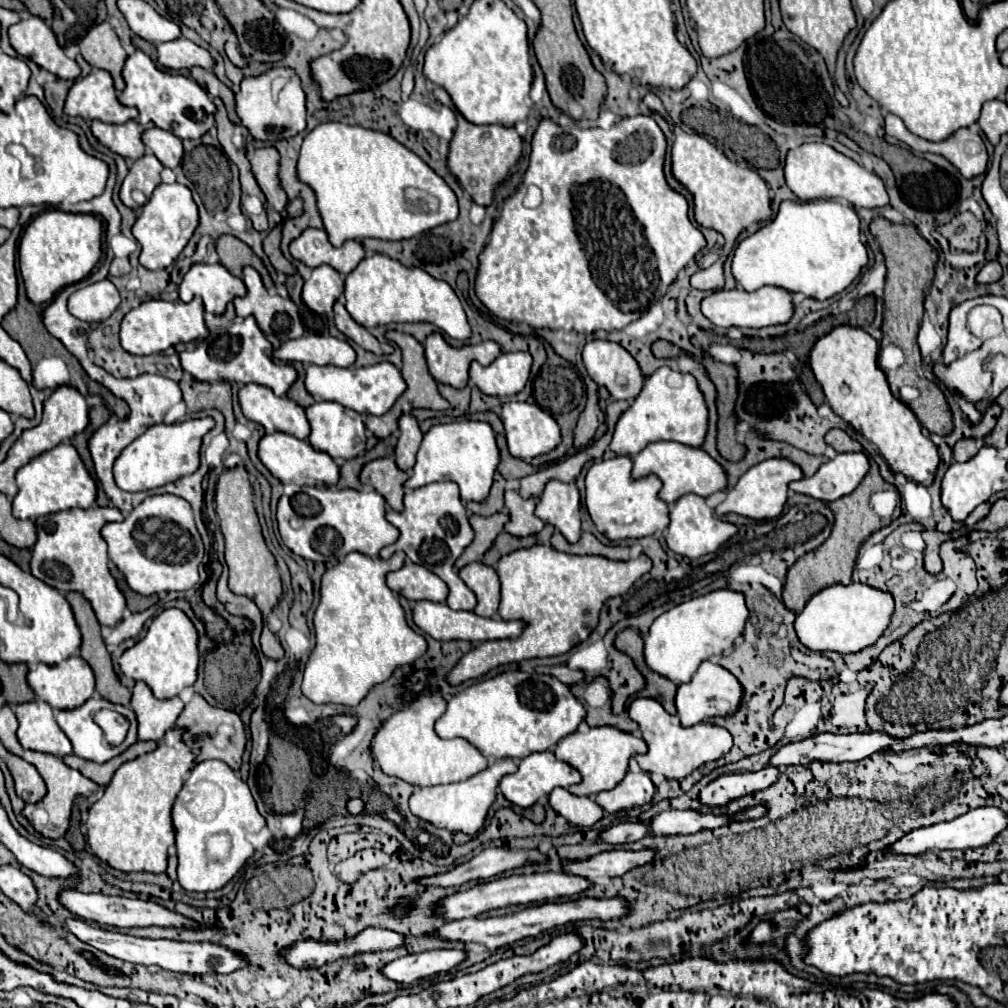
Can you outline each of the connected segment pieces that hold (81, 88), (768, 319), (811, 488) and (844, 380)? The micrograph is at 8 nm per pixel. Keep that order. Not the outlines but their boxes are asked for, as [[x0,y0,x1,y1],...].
[[64,69,139,123],[700,287,792,327],[788,451,870,503],[810,325,940,485]]

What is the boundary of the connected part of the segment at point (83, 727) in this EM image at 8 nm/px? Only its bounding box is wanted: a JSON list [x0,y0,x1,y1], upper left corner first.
[56,695,138,763]

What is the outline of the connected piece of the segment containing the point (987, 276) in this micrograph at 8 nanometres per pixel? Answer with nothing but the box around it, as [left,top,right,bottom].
[976,261,1002,283]

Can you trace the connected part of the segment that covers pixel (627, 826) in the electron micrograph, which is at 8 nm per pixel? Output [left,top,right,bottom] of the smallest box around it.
[598,823,648,845]

